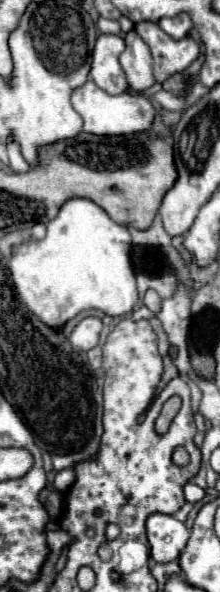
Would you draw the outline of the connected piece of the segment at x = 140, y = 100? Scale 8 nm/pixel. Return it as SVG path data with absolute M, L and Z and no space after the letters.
M88 80L84 86L76 88L72 94L72 106L84 120L84 132L98 134L98 136L124 136L124 134L138 134L150 130L154 116L158 110L152 106L152 102L142 94L106 94L102 88L98 88L92 80Z

